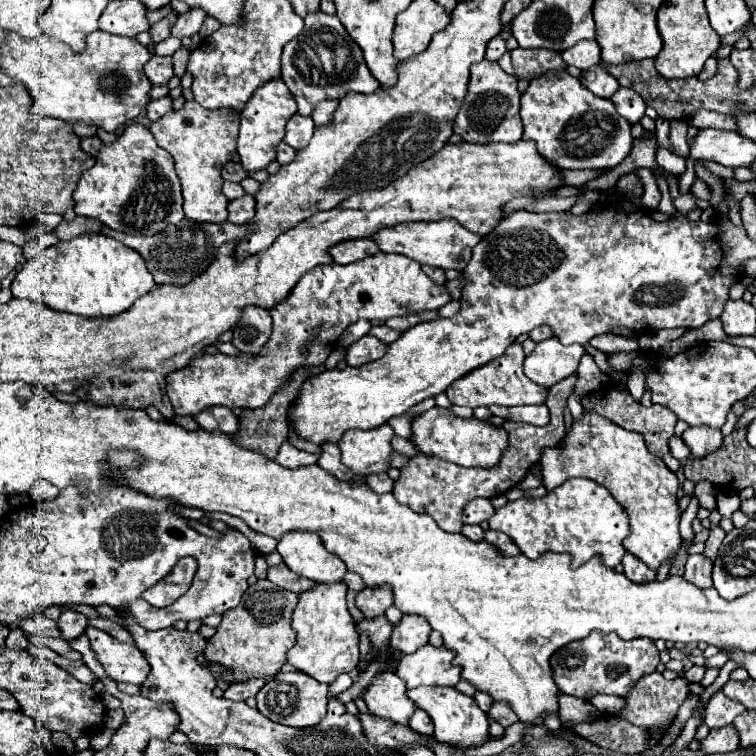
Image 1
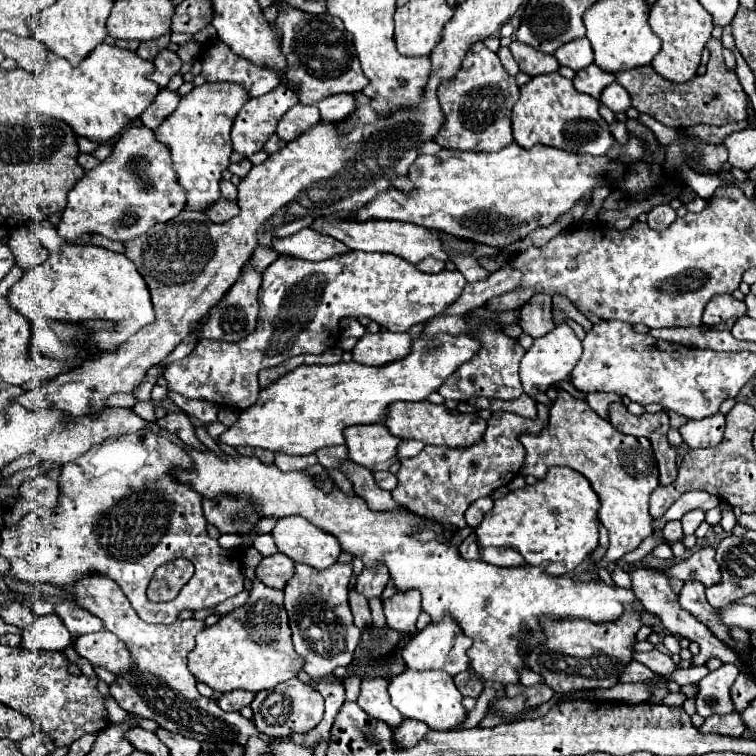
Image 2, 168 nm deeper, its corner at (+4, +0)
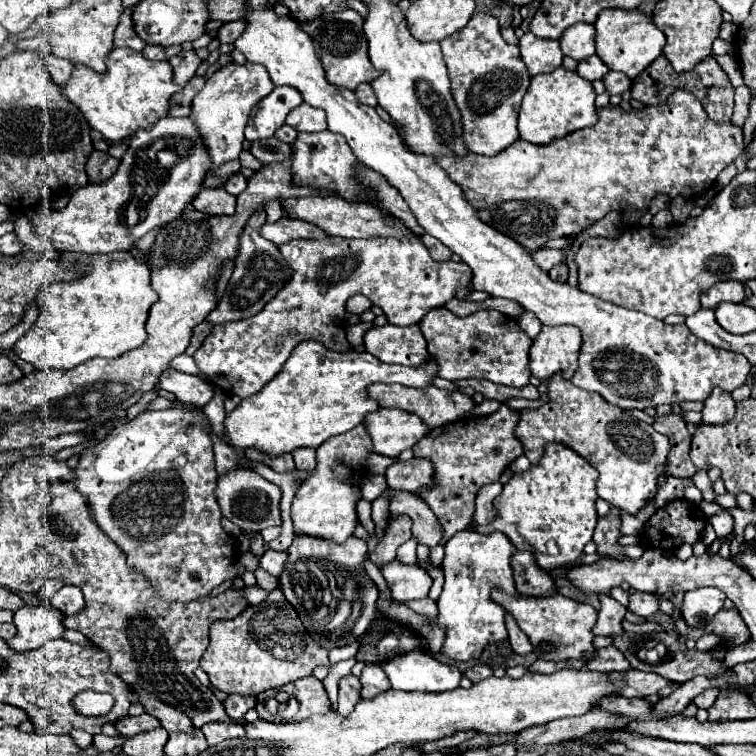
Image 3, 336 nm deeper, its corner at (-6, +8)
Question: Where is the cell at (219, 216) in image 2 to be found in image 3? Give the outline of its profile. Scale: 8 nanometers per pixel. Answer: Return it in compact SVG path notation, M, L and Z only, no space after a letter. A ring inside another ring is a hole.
M206 187L198 193L192 205L194 209L208 213L208 215L234 215L236 197L226 193L226 189L222 187Z

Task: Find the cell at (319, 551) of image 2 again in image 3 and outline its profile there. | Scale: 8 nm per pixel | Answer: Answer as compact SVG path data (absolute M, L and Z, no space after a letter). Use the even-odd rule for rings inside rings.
M364 425L354 427L346 435L328 439L318 449L318 465L312 477L302 481L296 497L292 501L292 523L294 535L310 535L320 539L330 539L334 543L344 543L356 529L356 501L360 495L360 475L364 473L364 461L372 453L372 441ZM338 485L348 485L338 487Z

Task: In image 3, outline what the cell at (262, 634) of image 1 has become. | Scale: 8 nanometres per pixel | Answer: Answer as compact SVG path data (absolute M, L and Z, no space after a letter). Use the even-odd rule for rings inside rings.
M276 587L268 593L268 597L260 605L250 605L236 619L214 621L210 625L210 645L200 659L200 667L208 673L212 685L224 693L240 693L240 695L258 695L268 689L278 689L290 681L312 675L314 667L328 665L328 651L318 643L308 645L308 635L298 619L294 607L282 595L282 589Z

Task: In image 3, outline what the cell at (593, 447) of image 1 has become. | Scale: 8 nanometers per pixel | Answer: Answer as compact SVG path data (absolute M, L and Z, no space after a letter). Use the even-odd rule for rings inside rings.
M552 375L548 381L548 397L550 401L540 409L524 409L520 413L520 421L516 427L516 437L524 445L524 455L530 459L530 463L538 463L542 459L544 447L548 443L562 443L576 451L580 457L586 457L586 461L598 469L600 473L600 497L608 501L612 507L618 507L630 515L636 515L644 505L652 499L652 495L658 489L658 477L664 471L664 463L668 457L668 437L654 431L652 425L642 423L626 415L622 409L610 405L602 395L588 393L576 385L572 385L568 379L562 379L562 375Z

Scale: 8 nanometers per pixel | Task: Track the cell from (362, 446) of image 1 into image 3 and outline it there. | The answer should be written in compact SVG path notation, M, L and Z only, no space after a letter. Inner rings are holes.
M378 409L364 419L374 453L396 459L404 449L414 447L430 429L412 413L402 409Z

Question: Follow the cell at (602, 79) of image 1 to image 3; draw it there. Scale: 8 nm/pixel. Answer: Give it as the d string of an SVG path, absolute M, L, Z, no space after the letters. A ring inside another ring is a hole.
M592 55L584 61L580 61L578 65L578 75L586 81L598 81L598 79L604 79L604 75L608 73L608 67L600 61L598 55Z

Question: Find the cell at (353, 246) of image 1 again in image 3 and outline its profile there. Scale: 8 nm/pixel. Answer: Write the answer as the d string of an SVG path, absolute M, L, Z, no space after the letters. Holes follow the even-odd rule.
M282 217L276 223L266 223L260 235L272 241L274 245L284 245L294 239L326 239L328 237L328 233L322 231L318 225L304 223L300 219L288 219L288 217Z

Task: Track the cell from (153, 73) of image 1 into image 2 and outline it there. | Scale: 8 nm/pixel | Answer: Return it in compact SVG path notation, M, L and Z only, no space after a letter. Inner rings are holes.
M164 49L160 51L160 55L154 59L154 65L156 65L156 71L152 73L152 81L158 83L160 87L166 87L168 81L180 71L182 67L182 61L176 53Z

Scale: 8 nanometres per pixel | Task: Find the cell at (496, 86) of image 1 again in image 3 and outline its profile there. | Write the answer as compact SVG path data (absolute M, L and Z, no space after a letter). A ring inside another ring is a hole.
M474 13L470 23L440 41L450 77L450 91L462 115L462 139L468 151L496 155L518 139L516 119L522 97L530 85L530 73L518 45L508 45L490 13Z

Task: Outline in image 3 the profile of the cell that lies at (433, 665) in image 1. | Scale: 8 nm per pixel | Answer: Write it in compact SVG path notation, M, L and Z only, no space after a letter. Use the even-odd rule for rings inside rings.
M474 529L458 531L446 543L446 557L442 563L444 569L444 591L438 599L438 619L436 623L444 629L444 643L436 657L452 661L474 661L480 659L486 645L502 641L508 637L504 627L504 609L494 603L492 593L502 591L508 595L516 593L510 557L516 547L506 539L506 535L480 535Z

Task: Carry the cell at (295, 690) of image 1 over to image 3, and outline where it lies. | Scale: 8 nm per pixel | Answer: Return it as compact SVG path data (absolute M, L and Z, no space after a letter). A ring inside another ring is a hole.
M306 677L306 679L300 679L294 683L294 691L276 691L276 689L270 689L270 691L264 691L262 695L258 695L258 705L256 705L256 711L260 713L260 719L272 719L270 713L266 713L266 703L268 699L274 697L280 705L278 705L278 711L280 709L288 709L288 713L274 713L274 721L278 721L278 717L286 717L290 715L292 721L300 721L300 719L308 719L310 715L324 715L330 711L330 699L328 699L328 693L322 685L322 681L318 681L316 677ZM290 699L296 699L298 707L288 707Z

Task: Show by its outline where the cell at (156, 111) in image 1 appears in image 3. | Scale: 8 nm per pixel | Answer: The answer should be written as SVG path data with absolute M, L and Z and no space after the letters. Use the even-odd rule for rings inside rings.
M194 77L194 79L190 79L190 83L186 83L184 89L174 95L174 99L170 99L168 117L186 117L186 115L190 115L192 99L194 99L194 95L196 95L202 87L204 87L204 77Z

